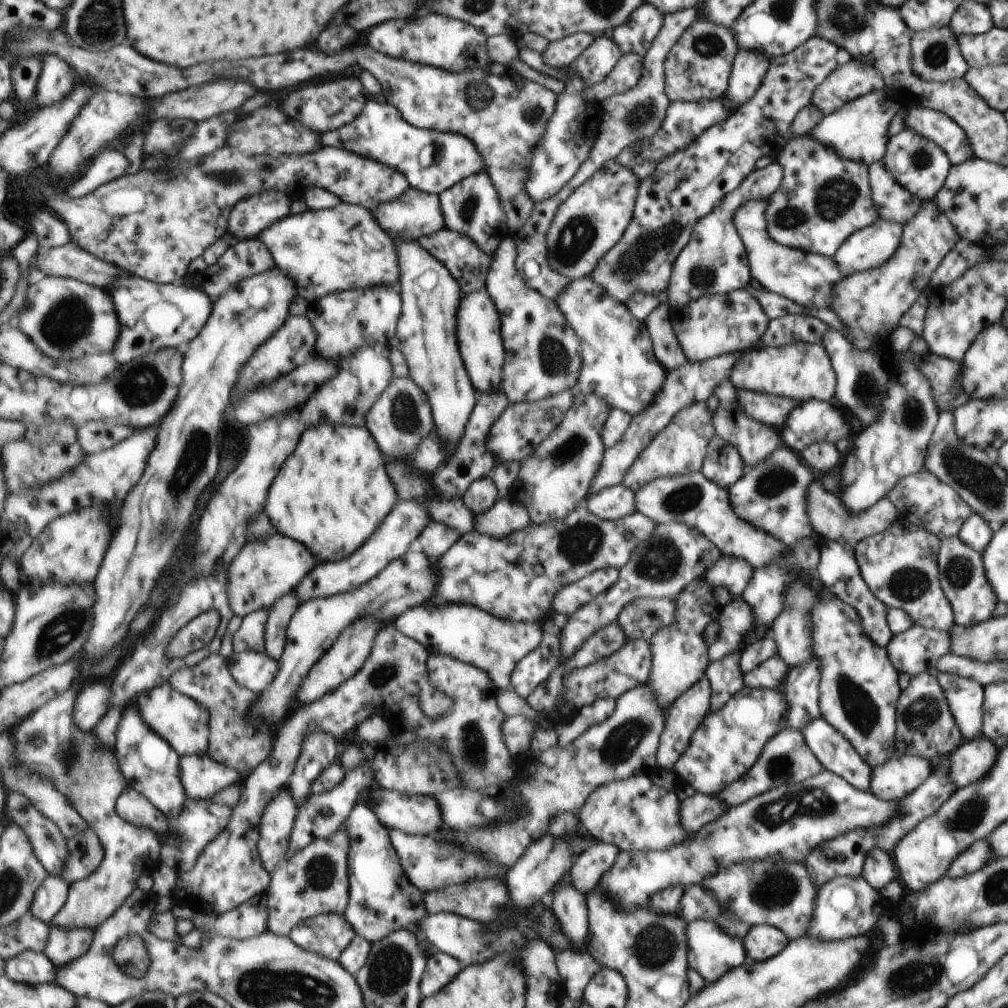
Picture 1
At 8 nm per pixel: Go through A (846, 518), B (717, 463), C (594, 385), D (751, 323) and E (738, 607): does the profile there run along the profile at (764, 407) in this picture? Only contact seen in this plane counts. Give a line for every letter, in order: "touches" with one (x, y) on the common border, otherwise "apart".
A: apart
B: apart
C: apart
D: apart
E: apart

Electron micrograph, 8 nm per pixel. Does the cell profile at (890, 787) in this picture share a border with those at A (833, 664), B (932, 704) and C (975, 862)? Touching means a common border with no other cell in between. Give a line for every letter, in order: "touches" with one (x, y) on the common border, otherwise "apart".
A: touches (885, 762)
B: touches (926, 759)
C: apart

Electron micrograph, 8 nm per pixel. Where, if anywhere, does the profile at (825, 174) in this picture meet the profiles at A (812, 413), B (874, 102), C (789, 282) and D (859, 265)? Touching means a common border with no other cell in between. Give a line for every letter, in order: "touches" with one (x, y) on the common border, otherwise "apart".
A: apart
B: touches (836, 152)
C: touches (784, 244)
D: touches (853, 233)

